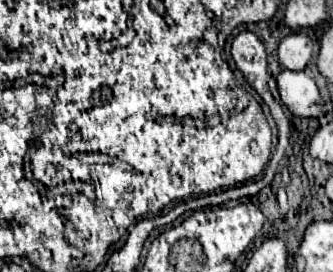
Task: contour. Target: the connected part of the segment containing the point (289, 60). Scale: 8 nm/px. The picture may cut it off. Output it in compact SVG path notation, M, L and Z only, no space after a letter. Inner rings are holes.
M291 33L279 43L279 63L291 71L303 71L311 61L313 41L305 33Z

